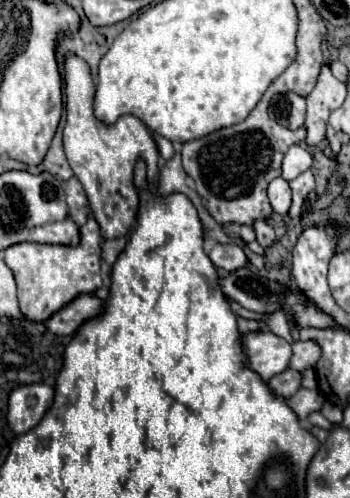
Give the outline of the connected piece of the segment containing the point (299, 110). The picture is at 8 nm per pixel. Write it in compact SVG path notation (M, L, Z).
M288 91L270 103L270 111L280 125L290 127L290 129L298 129L300 125L304 125L306 103L304 103L304 97Z

